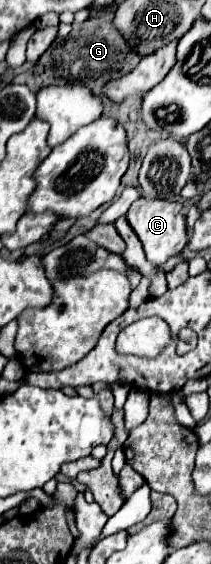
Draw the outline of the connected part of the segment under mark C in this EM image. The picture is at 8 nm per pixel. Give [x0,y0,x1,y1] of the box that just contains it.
[127,198,187,266]

